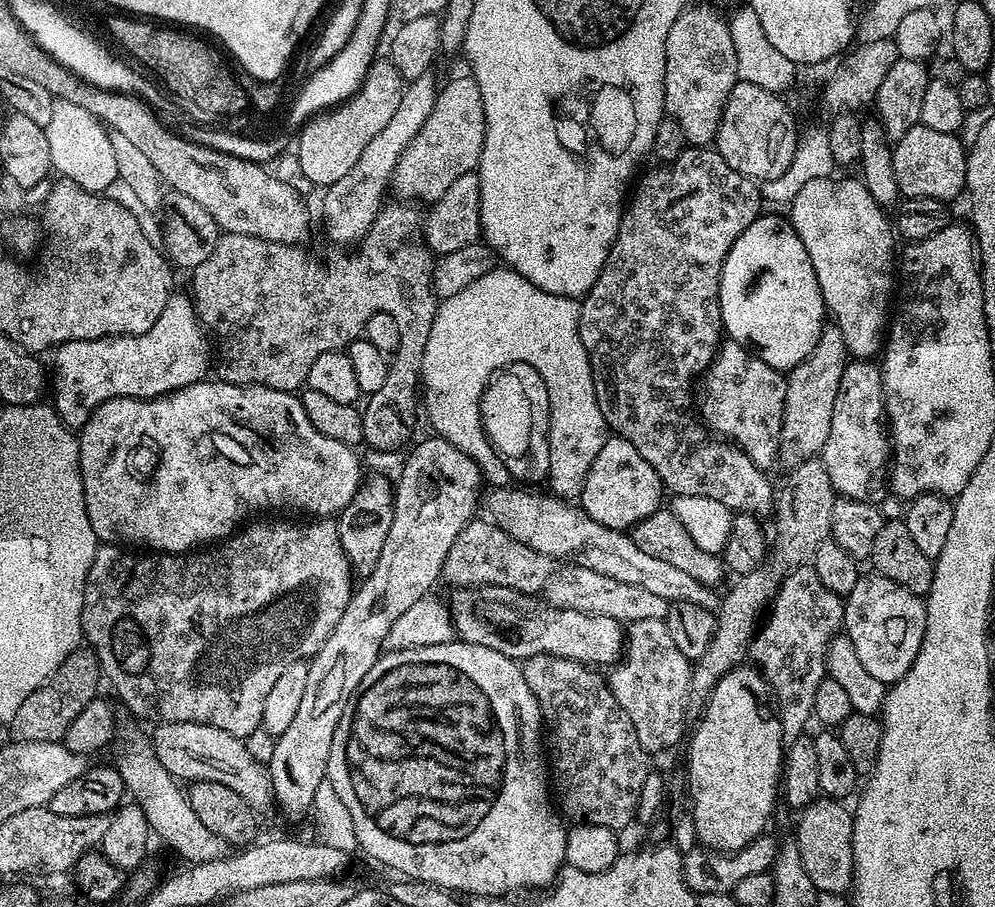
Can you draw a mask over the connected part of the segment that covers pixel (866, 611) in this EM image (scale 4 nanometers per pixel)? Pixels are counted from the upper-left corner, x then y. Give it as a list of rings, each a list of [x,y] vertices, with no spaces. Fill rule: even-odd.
[[[877,574],[861,575],[860,581],[850,590],[850,594],[844,600],[843,631],[854,642],[854,654],[858,654],[858,662],[866,666],[867,672],[878,678],[885,686],[898,683],[910,670],[914,658],[918,658],[920,647],[926,634],[926,610],[927,603],[921,597],[916,596],[904,585],[891,581],[890,578]]]

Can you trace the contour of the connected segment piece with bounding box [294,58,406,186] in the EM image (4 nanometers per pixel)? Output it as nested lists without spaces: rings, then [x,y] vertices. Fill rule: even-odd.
[[[377,58],[372,61],[362,86],[349,100],[313,116],[303,128],[299,129],[300,141],[294,147],[294,153],[299,165],[302,166],[302,173],[306,174],[314,186],[327,186],[338,182],[338,178],[343,178],[354,167],[354,162],[358,162],[358,154],[362,154],[362,149],[385,128],[386,122],[390,122],[394,110],[398,110],[398,102],[402,102],[405,83],[406,81],[398,74],[398,66],[394,66],[391,59]]]

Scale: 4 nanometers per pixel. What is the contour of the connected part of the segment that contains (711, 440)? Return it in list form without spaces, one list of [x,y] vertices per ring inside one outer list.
[[[689,146],[684,149],[682,154],[678,154],[678,158],[669,160],[667,162],[661,163],[660,168],[656,168],[653,172],[648,172],[644,177],[641,175],[639,177],[640,185],[635,188],[631,193],[630,199],[627,201],[624,214],[620,217],[620,225],[618,226],[618,234],[614,238],[612,243],[612,249],[610,254],[606,258],[606,262],[602,266],[602,270],[598,274],[598,278],[594,282],[592,289],[588,291],[587,296],[583,297],[580,306],[580,337],[582,338],[582,346],[586,346],[586,354],[590,358],[590,366],[592,367],[592,377],[594,378],[594,390],[596,391],[596,397],[598,398],[598,406],[602,410],[602,418],[606,423],[608,423],[609,429],[615,435],[621,436],[626,442],[630,442],[630,446],[634,446],[634,450],[638,450],[638,454],[642,454],[642,458],[646,458],[646,462],[650,462],[650,466],[654,466],[654,470],[660,475],[660,483],[664,485],[665,489],[669,493],[675,494],[677,496],[701,496],[702,498],[714,498],[714,502],[722,502],[722,506],[731,508],[733,513],[738,512],[749,512],[752,516],[758,516],[761,518],[767,517],[766,514],[769,511],[771,513],[774,508],[774,484],[768,481],[769,473],[763,468],[754,466],[754,462],[750,462],[750,458],[745,454],[741,448],[737,448],[735,444],[723,439],[714,438],[713,433],[709,432],[707,428],[704,427],[703,423],[694,415],[688,407],[693,407],[694,404],[694,392],[692,396],[692,379],[699,377],[708,368],[708,364],[715,358],[716,349],[720,347],[722,343],[722,333],[724,332],[724,323],[722,322],[722,314],[720,313],[720,275],[722,274],[722,266],[726,262],[726,254],[730,254],[730,246],[734,246],[734,242],[738,238],[738,234],[742,234],[742,230],[746,230],[746,226],[750,226],[750,222],[754,222],[756,217],[761,215],[761,203],[762,195],[758,189],[757,181],[751,180],[749,176],[743,176],[738,174],[738,170],[734,170],[734,166],[726,166],[726,162],[720,156],[719,152],[716,151],[715,147],[712,146]]]

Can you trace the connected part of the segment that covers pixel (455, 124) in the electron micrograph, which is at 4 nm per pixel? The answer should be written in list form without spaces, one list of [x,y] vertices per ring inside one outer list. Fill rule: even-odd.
[[[471,74],[454,77],[445,88],[443,85],[437,91],[430,118],[426,118],[418,134],[406,146],[402,158],[398,158],[398,166],[394,166],[392,174],[391,191],[396,191],[400,198],[417,196],[427,202],[442,198],[442,194],[462,178],[462,174],[477,171],[485,134],[486,118],[478,82]]]

